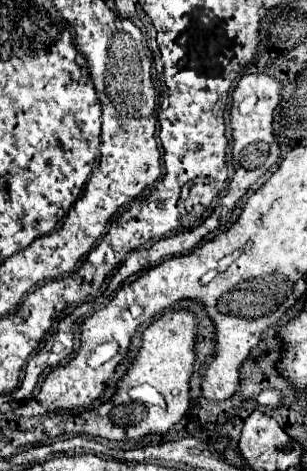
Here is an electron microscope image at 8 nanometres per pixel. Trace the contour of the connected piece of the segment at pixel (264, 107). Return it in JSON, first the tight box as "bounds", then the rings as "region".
{"bounds":[221,73,283,209],"region":[[[259,73],[243,75],[233,89],[229,121],[231,121],[231,137],[233,137],[231,163],[235,165],[235,173],[229,181],[229,189],[227,189],[225,197],[221,199],[221,203],[227,205],[229,209],[249,191],[249,187],[265,171],[269,171],[269,167],[279,157],[279,145],[273,135],[273,117],[275,117],[275,109],[281,101],[281,91],[283,91],[283,83],[279,83],[277,79],[273,79],[269,75],[259,75]]]}

